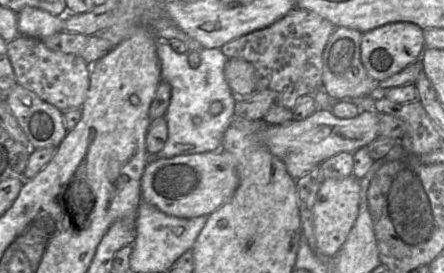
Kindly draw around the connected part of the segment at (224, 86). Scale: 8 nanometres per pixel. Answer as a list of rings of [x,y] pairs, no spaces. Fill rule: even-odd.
[[[157,41],[161,80],[170,84],[171,99],[164,115],[168,126],[168,139],[163,149],[150,158],[172,158],[178,155],[215,152],[222,147],[224,134],[235,118],[234,108],[237,101],[237,96],[230,89],[224,75],[228,57],[220,48],[202,48],[199,54],[201,62],[194,69],[189,65],[188,53],[177,53],[169,42]],[[213,102],[220,102],[223,105],[221,113],[210,114],[209,108]],[[197,116],[202,118],[199,126],[193,123],[194,117]]]

